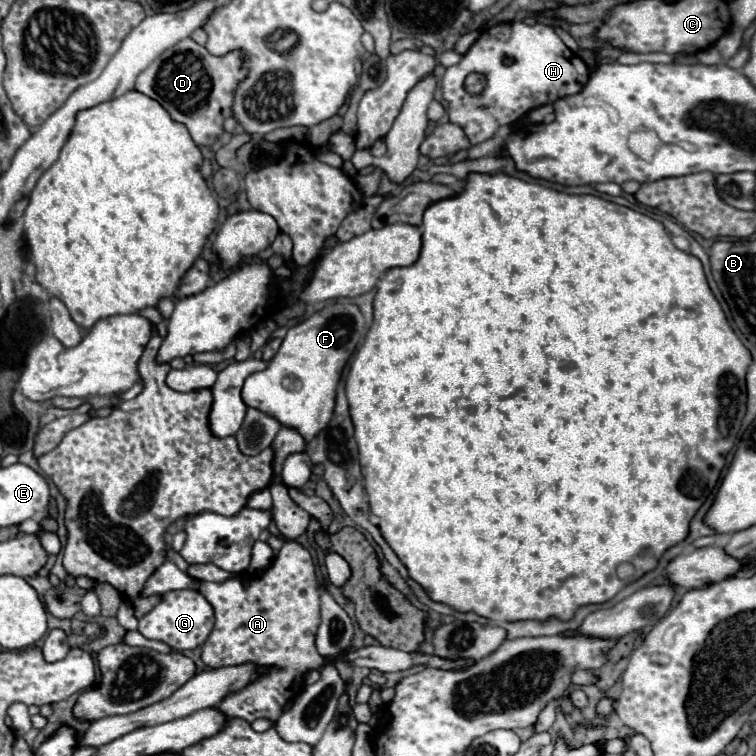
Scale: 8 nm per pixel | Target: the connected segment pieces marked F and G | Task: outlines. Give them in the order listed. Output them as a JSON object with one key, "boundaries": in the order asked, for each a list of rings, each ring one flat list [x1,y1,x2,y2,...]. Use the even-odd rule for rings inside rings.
{"boundaries":[[[348,302,326,306,286,332,282,346,264,368,264,376,246,378,242,386,244,404,276,418,286,428,296,428,310,442,330,422,338,380,364,334,364,316,358,306]],[[176,590,176,592,162,594,162,602,158,606,154,606,154,610,148,612,138,624,138,632,144,638,166,642,168,646,172,646,178,652,202,646,206,642,208,634,212,632,212,628,214,628,212,606,196,590]]]}

